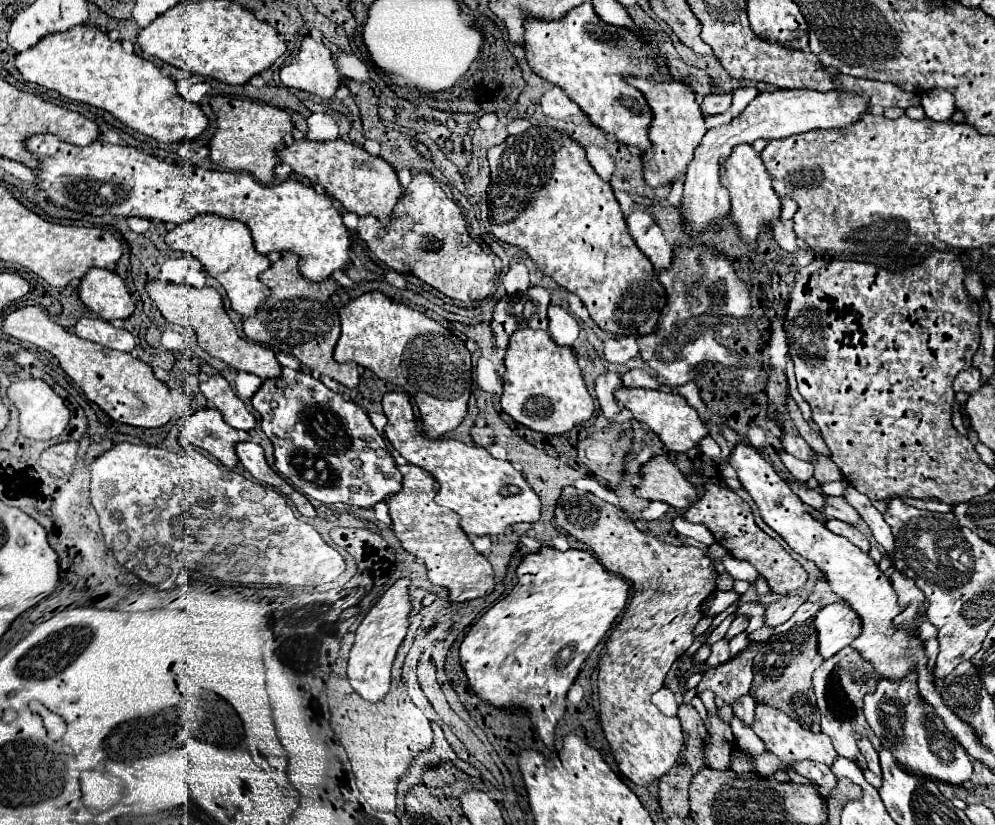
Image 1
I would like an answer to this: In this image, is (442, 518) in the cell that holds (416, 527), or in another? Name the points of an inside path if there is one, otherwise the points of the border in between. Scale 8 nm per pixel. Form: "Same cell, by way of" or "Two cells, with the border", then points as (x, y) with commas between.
Same cell, by way of (423, 522)

